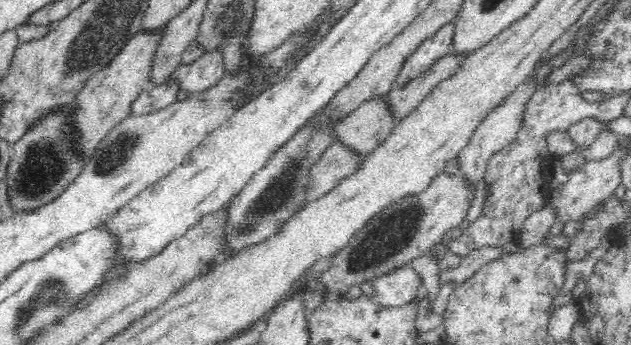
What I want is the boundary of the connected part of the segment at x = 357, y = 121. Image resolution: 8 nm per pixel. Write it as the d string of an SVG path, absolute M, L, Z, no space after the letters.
M384 98L364 103L335 126L335 139L354 156L364 157L375 150L397 124Z

